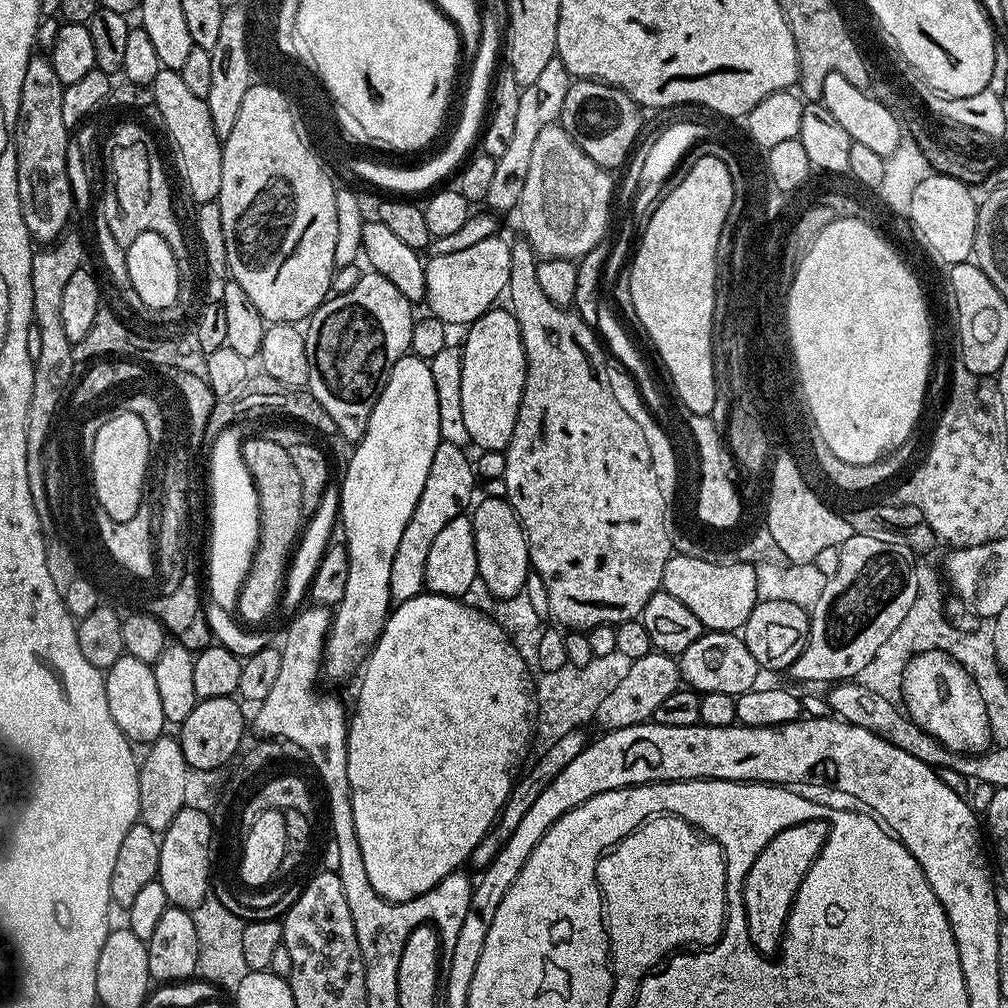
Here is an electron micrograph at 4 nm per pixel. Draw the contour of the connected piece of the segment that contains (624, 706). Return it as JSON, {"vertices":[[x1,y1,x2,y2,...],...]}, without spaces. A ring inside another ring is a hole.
{"vertices":[[655,650,647,652,642,658,632,662,626,678,615,690,610,690,602,702,598,702,598,710,594,717,594,724,604,732,613,732,619,728,629,728,635,724,647,724,652,720,654,710,665,698,670,698,682,686,682,677,677,657,667,652]]}

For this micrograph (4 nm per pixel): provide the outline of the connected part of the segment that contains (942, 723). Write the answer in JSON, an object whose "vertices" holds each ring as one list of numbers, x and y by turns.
{"vertices":[[917,652,904,667,901,682,903,711,921,730,928,732,950,751,979,754,993,743,986,705,972,673,952,656,942,652]]}

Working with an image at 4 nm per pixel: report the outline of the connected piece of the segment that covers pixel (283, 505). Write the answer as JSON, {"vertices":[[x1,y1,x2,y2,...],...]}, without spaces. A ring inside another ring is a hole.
{"vertices":[[249,435,240,449,258,494,260,538,244,585,240,587,238,616,245,625,254,626,250,624,262,623,281,603,289,563,301,538,306,517,302,514,302,481,298,479,288,448,268,436]]}

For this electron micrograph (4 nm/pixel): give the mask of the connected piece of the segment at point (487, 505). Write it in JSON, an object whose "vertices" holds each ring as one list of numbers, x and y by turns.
{"vertices":[[485,495,480,505,475,505,476,513,471,513,470,519,474,526,474,546,478,554,478,576,485,580,486,586,497,598,516,596,524,591,528,580,530,561,528,559,528,539,524,536,524,528,516,516,516,511,508,505,507,499,499,496]]}

